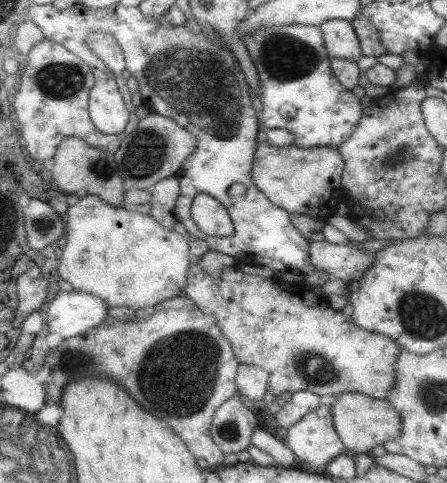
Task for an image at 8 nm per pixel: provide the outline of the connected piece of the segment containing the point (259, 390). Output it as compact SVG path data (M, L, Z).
M240 363L238 367L236 386L240 395L245 395L253 402L263 401L268 392L270 373L262 367Z

